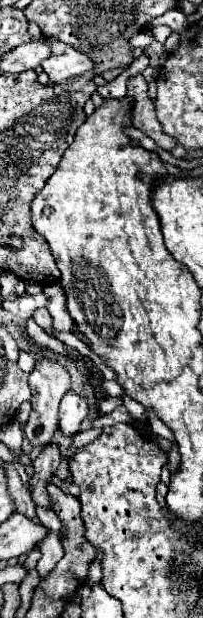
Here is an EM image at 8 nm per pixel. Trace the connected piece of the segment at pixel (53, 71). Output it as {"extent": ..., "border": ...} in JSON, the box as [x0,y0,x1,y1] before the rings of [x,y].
{"extent":[41,37,93,83],"border":[[[45,37],[45,43],[49,45],[51,55],[47,59],[43,59],[41,67],[49,75],[51,83],[61,83],[65,79],[83,75],[93,69],[91,59],[87,55],[79,53],[77,49],[73,49],[71,45],[61,43],[53,37]]]}

